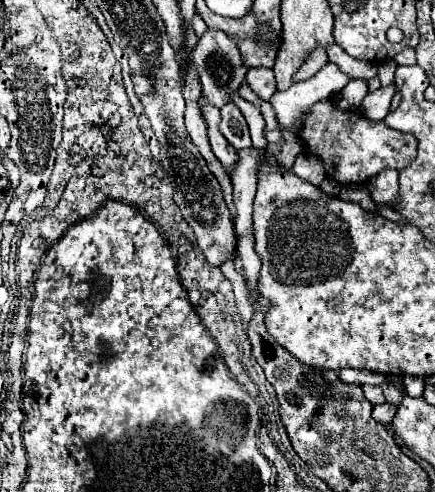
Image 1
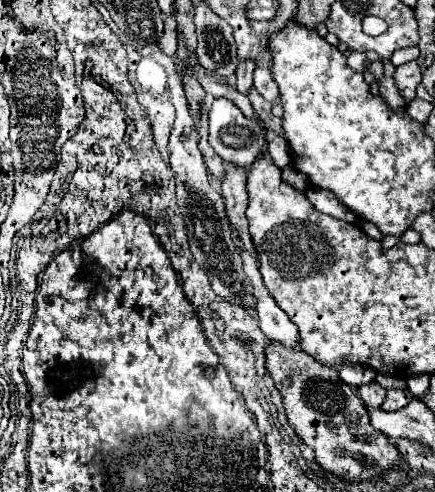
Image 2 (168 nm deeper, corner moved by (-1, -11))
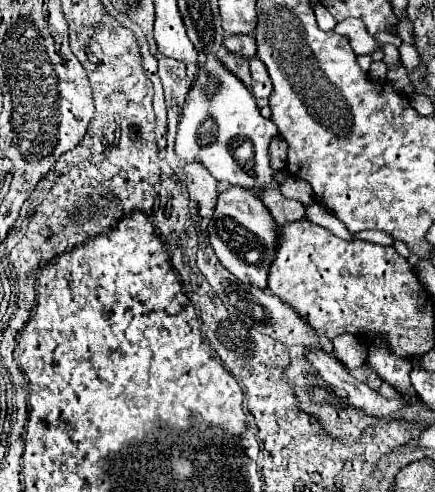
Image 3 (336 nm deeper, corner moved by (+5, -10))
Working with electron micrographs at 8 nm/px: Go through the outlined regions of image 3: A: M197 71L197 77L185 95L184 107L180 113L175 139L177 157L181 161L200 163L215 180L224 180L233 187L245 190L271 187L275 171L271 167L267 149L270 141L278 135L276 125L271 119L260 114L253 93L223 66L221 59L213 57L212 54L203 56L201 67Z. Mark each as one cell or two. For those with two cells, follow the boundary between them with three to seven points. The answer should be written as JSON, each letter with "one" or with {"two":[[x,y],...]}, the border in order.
{"A":"one"}

